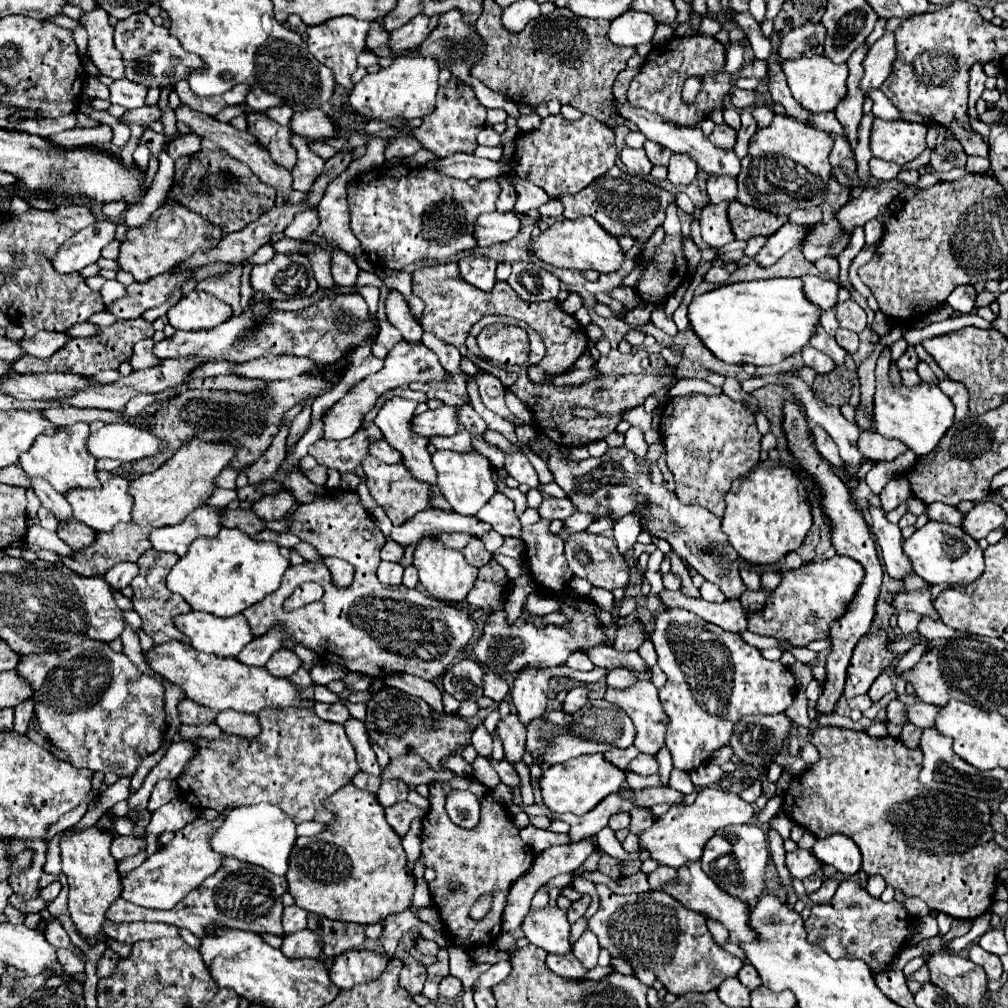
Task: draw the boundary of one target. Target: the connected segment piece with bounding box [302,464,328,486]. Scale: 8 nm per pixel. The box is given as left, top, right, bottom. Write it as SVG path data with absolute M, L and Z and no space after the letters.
M316 466L316 468L312 468L312 470L302 470L304 474L306 474L306 478L310 480L310 482L314 482L316 486L324 486L326 484L326 466Z

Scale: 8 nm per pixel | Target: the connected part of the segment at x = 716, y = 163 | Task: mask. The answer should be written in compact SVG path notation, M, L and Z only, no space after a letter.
M616 100L616 108L618 108L618 114L620 114L624 120L632 122L648 140L658 142L660 146L666 146L666 148L670 148L672 152L684 152L684 154L692 156L692 160L694 160L704 172L708 172L708 174L726 174L726 176L732 176L732 178L738 176L738 172L740 172L740 160L736 158L734 150L732 150L732 148L728 148L728 150L726 150L726 148L716 148L714 144L710 144L710 142L704 138L704 134L702 134L702 130L700 130L698 124L694 124L694 128L686 128L684 124L674 124L674 122L670 122L670 120L662 120L662 116L654 116L652 112L646 112L646 110L642 110L642 108L634 108L632 104L622 104L622 102L618 102L618 100Z

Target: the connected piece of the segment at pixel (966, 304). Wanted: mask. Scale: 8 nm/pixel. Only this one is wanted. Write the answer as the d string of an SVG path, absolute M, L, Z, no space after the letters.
M968 284L968 286L958 286L950 296L948 296L948 304L960 312L960 314L970 314L974 310L974 302L976 302L976 290Z

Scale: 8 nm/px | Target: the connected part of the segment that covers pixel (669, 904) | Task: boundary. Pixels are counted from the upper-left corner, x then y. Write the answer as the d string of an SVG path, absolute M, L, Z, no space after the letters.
M596 884L600 896L600 908L590 918L588 928L598 936L600 946L612 956L624 958L630 966L650 968L664 988L676 996L688 992L710 992L730 976L736 976L744 966L742 960L724 952L710 936L706 918L694 910L684 908L664 892L644 892L618 896L608 886Z

